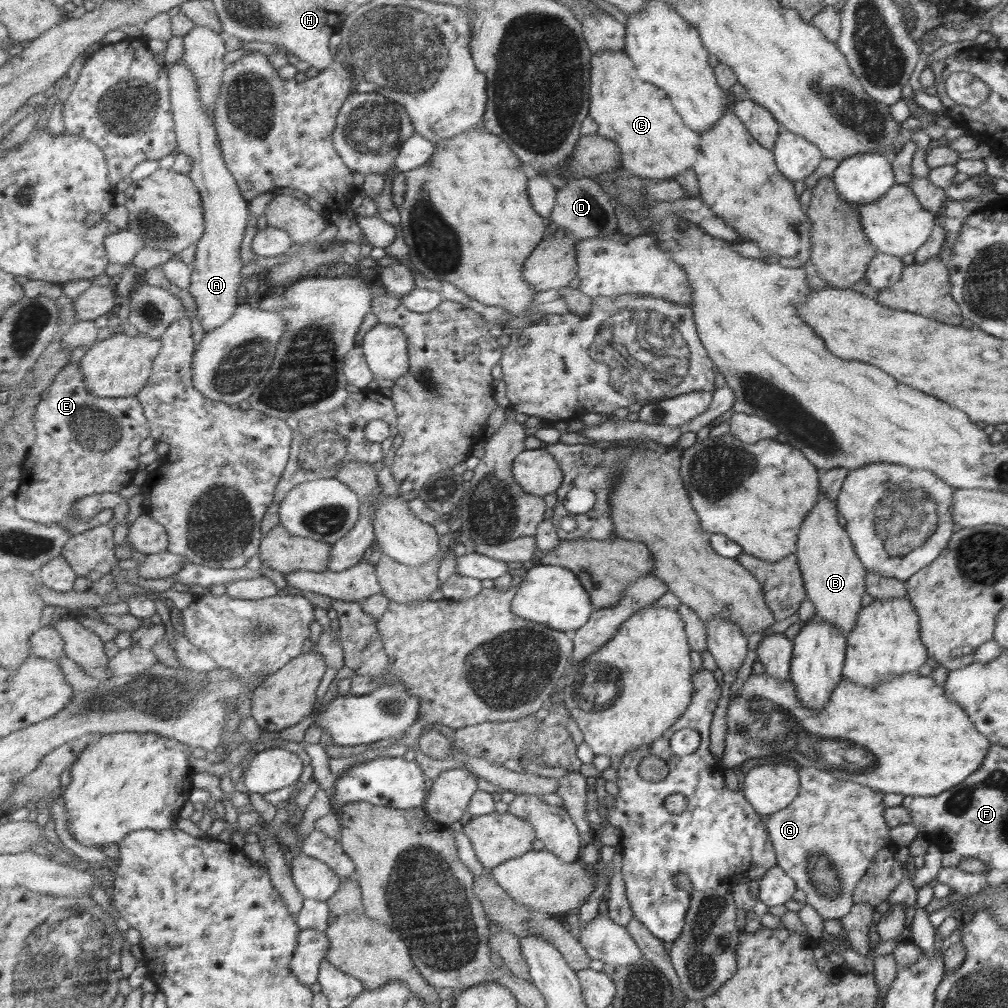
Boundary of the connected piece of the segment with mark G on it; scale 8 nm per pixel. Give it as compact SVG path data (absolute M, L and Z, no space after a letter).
M801 767L798 772L798 791L795 798L777 812L763 818L764 828L772 844L776 865L792 878L796 889L805 895L805 904L811 906L821 920L839 919L849 912L855 885L871 864L875 853L890 841L889 827L883 818L884 793L848 780L835 778L817 767Z

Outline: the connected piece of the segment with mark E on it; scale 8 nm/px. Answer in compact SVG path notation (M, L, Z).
M80 360L68 363L43 394L35 413L36 443L24 459L20 484L15 492L21 518L51 526L62 524L73 536L113 518L111 510L89 520L74 514L79 499L123 490L143 463L139 446L152 436L137 396L101 398L90 393Z

